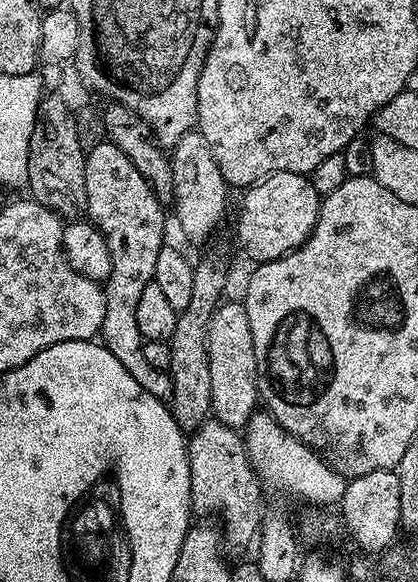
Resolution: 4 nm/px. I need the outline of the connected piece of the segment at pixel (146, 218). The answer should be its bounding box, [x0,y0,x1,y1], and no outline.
[85,141,173,401]

